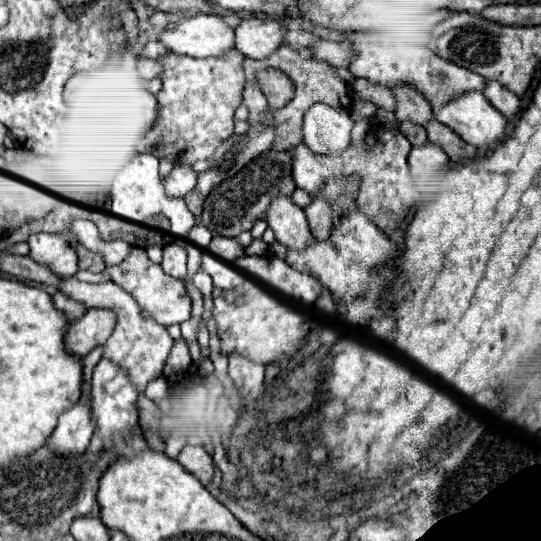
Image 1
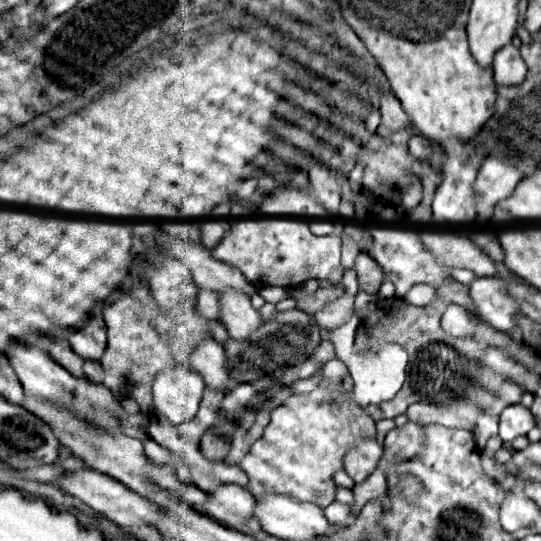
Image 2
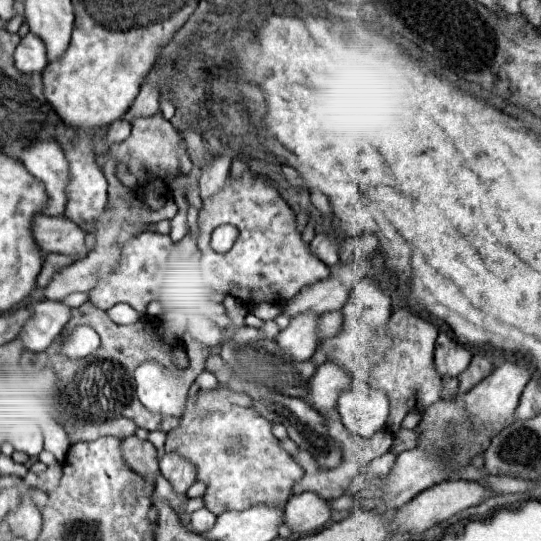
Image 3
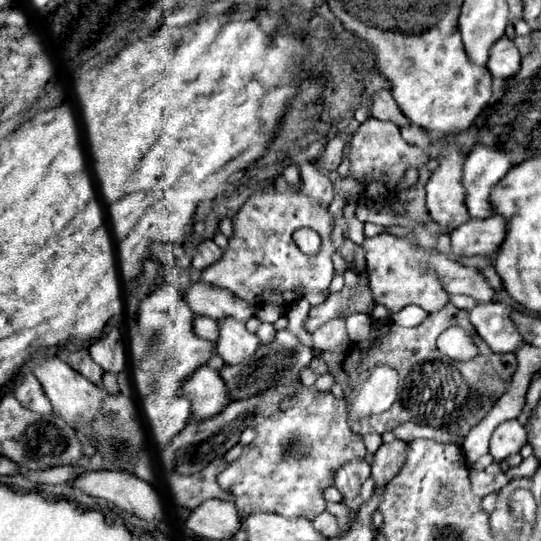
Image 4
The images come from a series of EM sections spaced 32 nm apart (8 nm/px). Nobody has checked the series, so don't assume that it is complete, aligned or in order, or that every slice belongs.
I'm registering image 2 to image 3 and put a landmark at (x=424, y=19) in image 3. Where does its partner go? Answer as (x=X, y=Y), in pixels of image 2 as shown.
(x=115, y=33)

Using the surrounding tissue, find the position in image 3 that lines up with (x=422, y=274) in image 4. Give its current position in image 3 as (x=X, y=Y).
(x=112, y=272)

